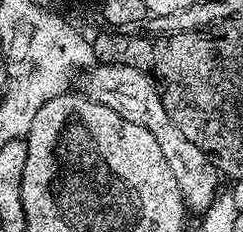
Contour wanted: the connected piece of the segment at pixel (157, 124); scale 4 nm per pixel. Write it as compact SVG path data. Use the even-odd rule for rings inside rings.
M102 64L88 69L84 73L85 81L82 82L80 91L89 100L107 106L107 110L115 110L127 122L135 122L147 130L151 130L155 142L163 149L163 158L167 158L167 166L171 166L171 174L179 182L179 190L185 199L186 209L190 213L202 214L216 199L220 184L223 183L213 160L195 142L190 142L180 130L167 118L167 110L163 106L161 90L156 80L149 73L132 68L126 64Z

